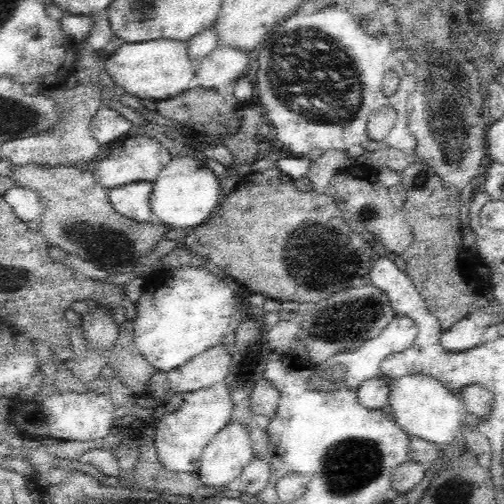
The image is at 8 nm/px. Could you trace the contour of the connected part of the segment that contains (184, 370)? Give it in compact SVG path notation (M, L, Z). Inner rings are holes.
M220 343L170 369L167 372L169 394L192 392L223 381L229 373L231 358L232 355Z

